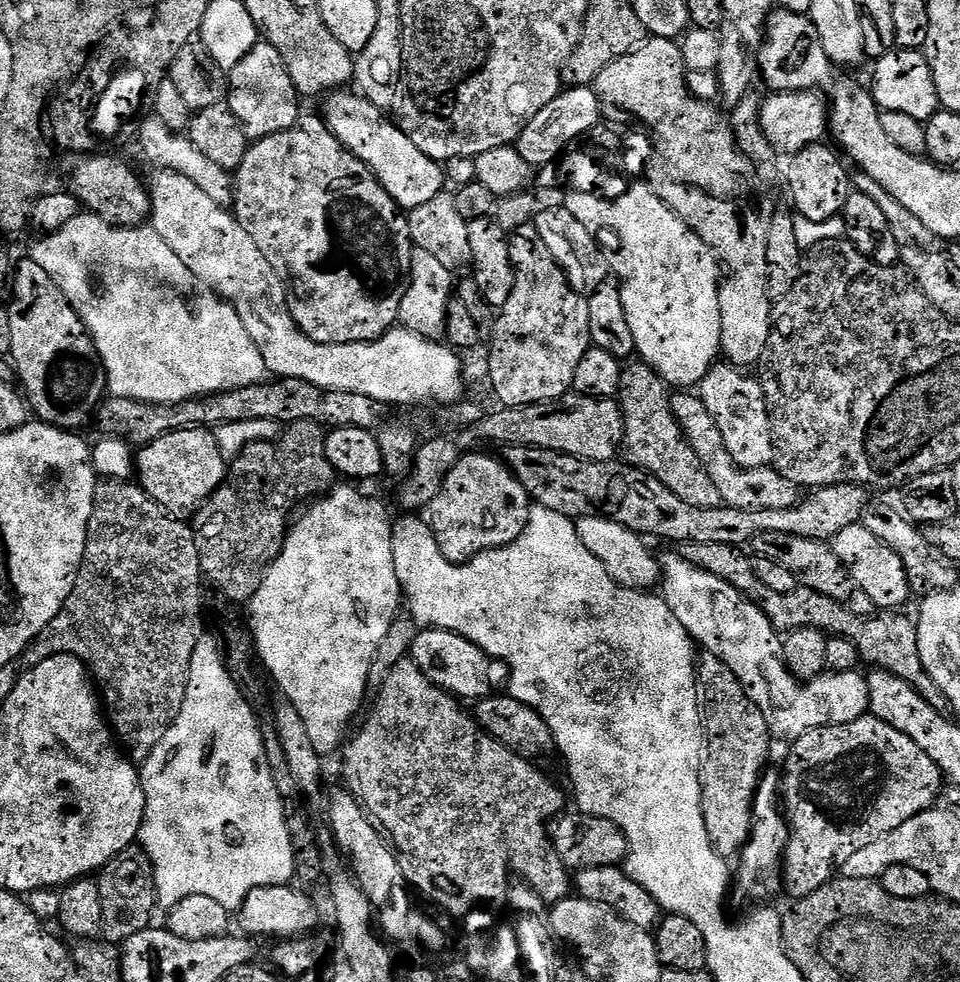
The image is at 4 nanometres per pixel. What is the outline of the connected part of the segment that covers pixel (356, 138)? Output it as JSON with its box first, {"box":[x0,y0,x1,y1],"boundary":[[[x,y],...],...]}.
{"box":[322,90,446,210],"boundary":[[[337,90],[323,101],[325,104],[322,119],[338,138],[338,142],[349,148],[375,174],[392,201],[401,210],[411,210],[430,202],[430,198],[445,191],[446,177],[443,167],[422,154],[422,150],[418,150],[418,146],[414,146],[414,142],[406,138],[404,131],[370,101],[365,100],[363,95],[348,91],[352,90]]]}

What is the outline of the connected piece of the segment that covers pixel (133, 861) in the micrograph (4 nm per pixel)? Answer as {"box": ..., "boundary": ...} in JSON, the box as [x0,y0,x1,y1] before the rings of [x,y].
{"box":[98,846,158,946],"boundary":[[[133,846],[111,860],[98,873],[98,883],[102,894],[102,936],[107,943],[115,946],[134,938],[153,923],[152,915],[158,912],[156,883],[152,873],[152,863],[143,848]]]}

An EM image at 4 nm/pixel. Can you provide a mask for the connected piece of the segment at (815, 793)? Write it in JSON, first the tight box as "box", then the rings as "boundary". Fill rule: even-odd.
{"box":[778,714,942,898],"boundary":[[[871,714],[858,718],[854,722],[810,730],[806,734],[802,734],[802,738],[791,741],[789,748],[792,749],[789,750],[788,761],[784,764],[784,780],[782,776],[782,783],[779,785],[778,792],[782,797],[782,808],[788,821],[788,845],[782,861],[782,888],[783,891],[788,891],[793,898],[809,896],[814,894],[814,890],[826,886],[843,869],[846,858],[858,854],[858,850],[870,846],[870,842],[878,842],[878,838],[890,834],[890,830],[898,830],[898,826],[902,826],[902,822],[914,818],[920,812],[929,811],[935,805],[932,803],[935,800],[937,803],[942,796],[940,768],[934,766],[934,762],[930,762],[929,756],[915,742],[910,742],[910,738],[906,734],[902,734],[902,730],[894,730],[894,726],[882,722],[878,717]]]}

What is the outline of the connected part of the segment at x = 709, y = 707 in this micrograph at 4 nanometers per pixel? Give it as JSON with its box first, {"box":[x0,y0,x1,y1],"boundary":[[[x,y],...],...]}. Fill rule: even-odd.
{"box":[696,651,774,858],"boundary":[[[701,651],[696,666],[696,682],[706,733],[700,774],[704,821],[716,853],[732,858],[744,851],[752,832],[752,803],[765,775],[764,767],[768,764],[774,737],[766,726],[766,718],[762,718],[762,710],[750,702],[738,678],[734,678],[734,670],[730,670],[722,658]]]}

